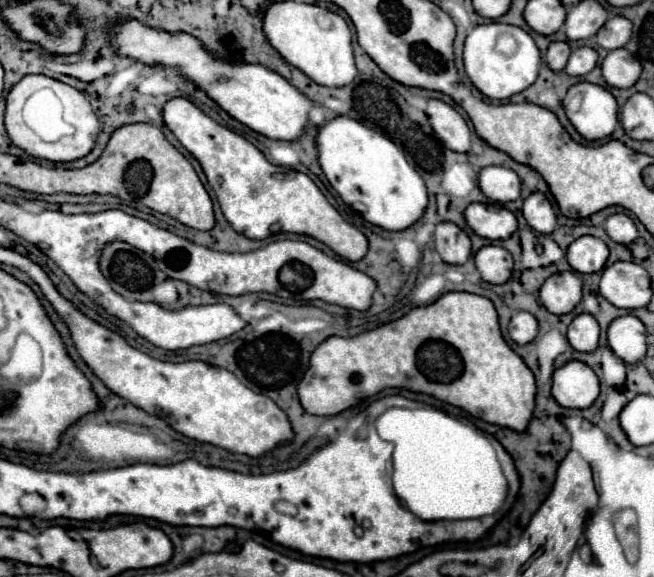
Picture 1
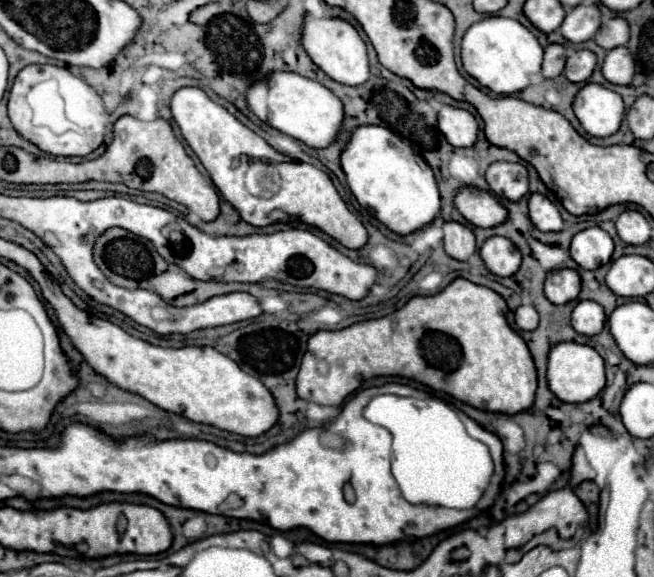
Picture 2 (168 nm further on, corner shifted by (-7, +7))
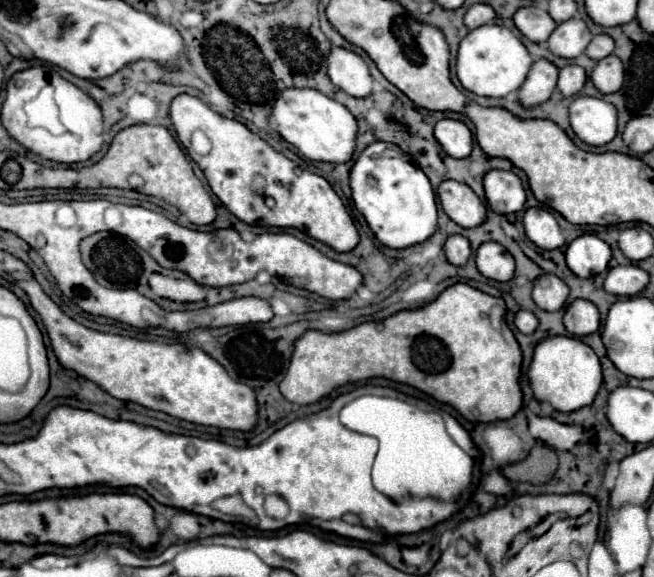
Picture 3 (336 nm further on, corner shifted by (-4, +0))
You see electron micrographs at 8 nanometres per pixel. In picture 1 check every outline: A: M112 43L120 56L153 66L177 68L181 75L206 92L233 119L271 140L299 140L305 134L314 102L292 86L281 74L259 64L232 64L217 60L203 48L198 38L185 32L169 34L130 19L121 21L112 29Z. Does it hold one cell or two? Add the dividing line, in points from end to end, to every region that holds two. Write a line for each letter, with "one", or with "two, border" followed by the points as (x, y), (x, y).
A: one

